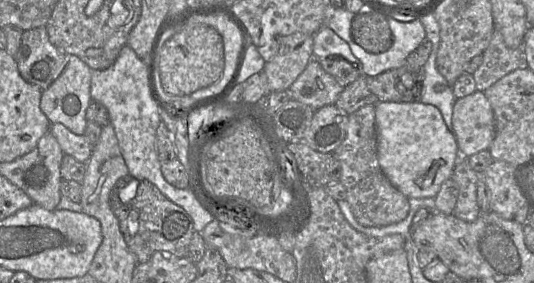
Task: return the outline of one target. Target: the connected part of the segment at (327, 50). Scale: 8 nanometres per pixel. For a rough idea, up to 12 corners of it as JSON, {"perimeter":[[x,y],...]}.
{"perimeter":[[326,25],[313,35],[317,58],[340,55],[366,76],[349,45]]}

